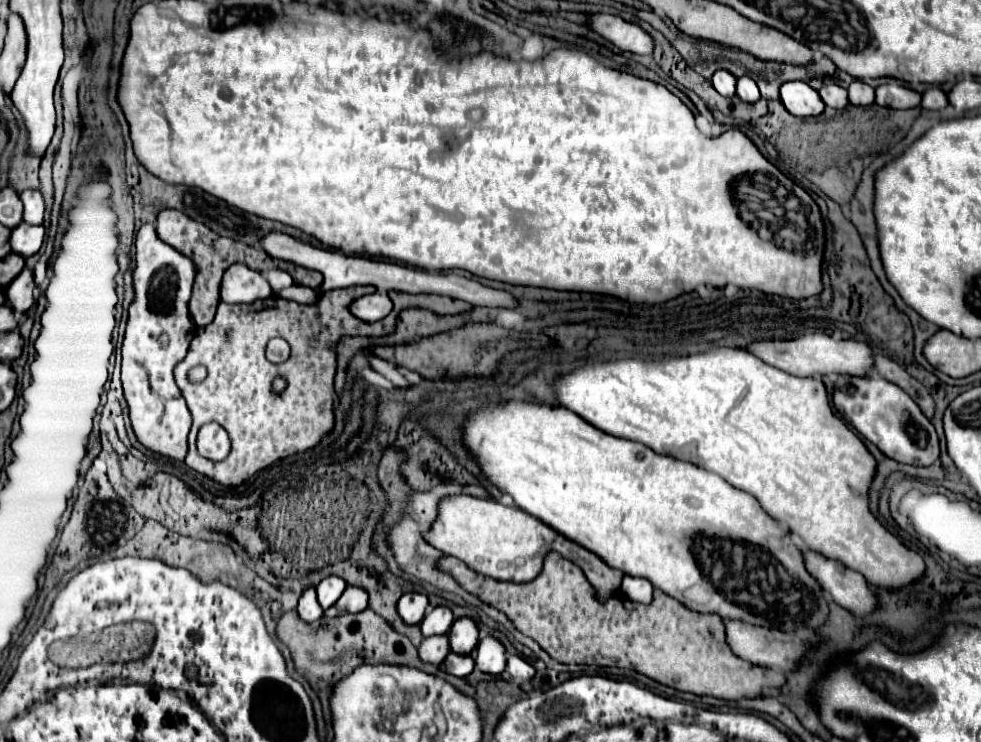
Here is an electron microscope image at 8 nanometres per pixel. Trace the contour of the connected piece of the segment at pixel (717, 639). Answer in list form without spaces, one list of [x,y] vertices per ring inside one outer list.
[[[548,554],[544,562],[544,570],[538,578],[526,584],[516,582],[500,582],[488,576],[482,576],[470,568],[458,558],[442,558],[440,568],[446,568],[446,572],[452,572],[452,576],[478,596],[482,602],[496,606],[498,610],[506,612],[508,618],[516,624],[516,628],[534,638],[554,660],[562,664],[596,664],[596,666],[618,666],[618,668],[634,668],[636,672],[654,678],[660,684],[672,686],[682,692],[692,692],[698,696],[714,696],[722,700],[752,700],[762,698],[764,688],[776,688],[780,690],[786,684],[784,672],[776,672],[772,668],[754,666],[746,660],[740,660],[726,642],[726,630],[724,622],[718,614],[698,614],[682,606],[678,600],[674,600],[668,594],[662,594],[662,590],[654,590],[654,602],[650,606],[644,604],[632,604],[622,594],[612,596],[608,602],[600,604],[594,596],[592,586],[584,578],[582,570],[576,568],[570,560],[564,560],[558,554]]]

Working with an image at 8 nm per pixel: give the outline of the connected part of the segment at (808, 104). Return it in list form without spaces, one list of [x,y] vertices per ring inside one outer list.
[[[800,80],[782,84],[780,98],[786,110],[794,116],[818,116],[826,108],[820,94],[814,88],[810,88],[806,82],[800,82]]]

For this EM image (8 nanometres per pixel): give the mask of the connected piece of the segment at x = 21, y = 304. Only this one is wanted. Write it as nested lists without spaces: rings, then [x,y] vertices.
[[[24,268],[18,278],[14,282],[8,284],[6,288],[6,294],[8,294],[8,304],[18,312],[26,312],[32,304],[34,304],[34,290],[36,290],[36,284],[34,284],[34,272],[30,268]]]

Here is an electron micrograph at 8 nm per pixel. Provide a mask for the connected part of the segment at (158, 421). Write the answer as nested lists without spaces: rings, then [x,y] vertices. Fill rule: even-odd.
[[[144,224],[138,230],[134,246],[136,246],[136,262],[132,270],[134,300],[128,308],[128,324],[126,324],[126,334],[122,342],[124,398],[128,404],[130,422],[132,422],[138,442],[156,454],[168,456],[172,460],[184,460],[188,452],[188,432],[190,432],[192,418],[190,418],[186,400],[174,382],[172,370],[174,370],[174,364],[178,364],[178,360],[186,356],[190,340],[196,332],[196,324],[188,312],[188,300],[190,300],[194,278],[196,278],[196,266],[188,256],[176,252],[172,246],[162,242],[152,224]]]

